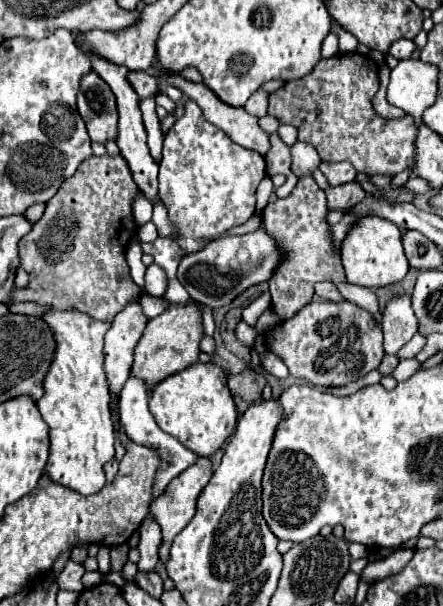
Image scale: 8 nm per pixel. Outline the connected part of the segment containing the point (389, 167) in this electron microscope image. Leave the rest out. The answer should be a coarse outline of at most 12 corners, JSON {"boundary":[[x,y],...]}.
{"boundary":[[338,53],[268,99],[324,163],[414,175],[414,117],[384,119],[370,55]]}

